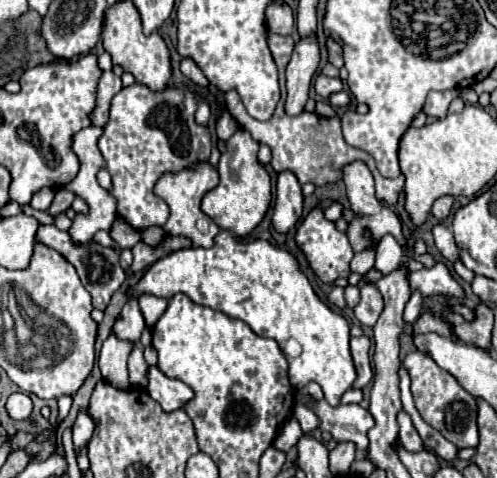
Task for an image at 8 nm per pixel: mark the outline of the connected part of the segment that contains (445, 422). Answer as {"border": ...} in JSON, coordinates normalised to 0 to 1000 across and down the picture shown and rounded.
{"border":[[[827,736],[815,753],[811,766],[819,770],[827,787],[827,820],[835,833],[835,849],[847,866],[847,874],[871,891],[891,916],[911,925],[920,937],[948,933],[956,937],[964,925],[964,904],[960,904],[960,833],[936,820],[920,795],[887,774],[859,741],[851,736]]]}

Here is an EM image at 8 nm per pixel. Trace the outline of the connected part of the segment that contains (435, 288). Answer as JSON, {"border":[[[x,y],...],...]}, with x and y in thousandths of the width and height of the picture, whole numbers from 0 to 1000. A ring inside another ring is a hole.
{"border":[[[887,548],[863,565],[827,569],[823,594],[827,594],[827,603],[847,607],[851,619],[875,619],[875,615],[899,615],[899,619],[915,619],[915,623],[932,619],[928,598],[907,582],[899,556]]]}

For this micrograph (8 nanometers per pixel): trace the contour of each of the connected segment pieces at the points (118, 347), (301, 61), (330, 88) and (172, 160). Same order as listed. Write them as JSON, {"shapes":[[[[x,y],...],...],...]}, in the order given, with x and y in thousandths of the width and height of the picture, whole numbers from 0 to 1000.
{"shapes":[[[[227,699],[207,715],[207,728],[199,736],[199,770],[207,782],[207,795],[239,816],[260,816],[260,774],[256,774],[256,749],[264,736],[264,715],[235,711]]],[[[606,79],[606,88],[594,96],[594,109],[586,117],[586,130],[577,138],[577,209],[573,209],[573,234],[581,243],[598,243],[610,234],[626,163],[642,138],[642,96],[638,79]]],[[[642,155],[634,163],[634,192],[646,201],[646,205],[658,205],[666,192],[678,192],[678,188],[690,188],[690,176],[682,163],[658,163],[650,155]]],[[[284,172],[247,184],[223,205],[219,255],[199,289],[199,314],[227,372],[223,406],[235,414],[235,448],[268,477],[284,481],[304,469],[328,473],[336,464],[336,427],[308,402],[328,360],[356,360],[421,331],[421,268],[392,255],[400,213],[400,201],[380,184],[336,176],[328,188],[300,188]]]]}

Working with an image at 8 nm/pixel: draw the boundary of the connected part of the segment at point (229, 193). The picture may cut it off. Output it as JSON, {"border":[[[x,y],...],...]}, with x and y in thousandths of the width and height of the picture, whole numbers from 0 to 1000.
{"border":[[[477,272],[457,297],[453,318],[441,335],[441,389],[421,397],[408,410],[404,439],[449,481],[469,485],[473,494],[497,494],[533,452],[545,427],[545,372],[537,356],[517,335],[521,301],[505,289],[497,272]]]}

